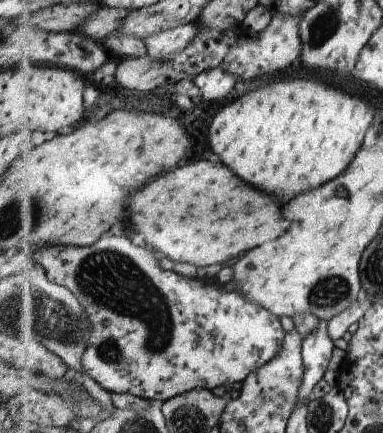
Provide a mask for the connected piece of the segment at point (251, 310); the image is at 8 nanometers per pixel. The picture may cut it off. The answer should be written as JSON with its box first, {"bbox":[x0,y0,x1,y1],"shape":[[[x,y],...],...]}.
{"bbox":[33,235,285,404],"shape":[[[107,235],[101,241],[97,241],[93,247],[77,247],[77,245],[45,245],[33,251],[34,258],[38,264],[46,269],[48,278],[59,284],[68,287],[79,299],[89,316],[92,329],[87,336],[87,347],[82,357],[82,367],[91,379],[112,394],[130,393],[140,398],[147,398],[153,403],[162,404],[171,398],[183,395],[188,391],[200,389],[215,389],[219,385],[229,387],[232,383],[241,384],[244,379],[253,371],[268,364],[283,349],[285,329],[281,327],[279,316],[263,307],[260,303],[251,301],[241,293],[225,291],[215,283],[201,283],[197,279],[189,279],[185,275],[179,275],[175,271],[165,271],[157,259],[157,253],[149,247],[137,247],[129,237],[115,237]]]}

